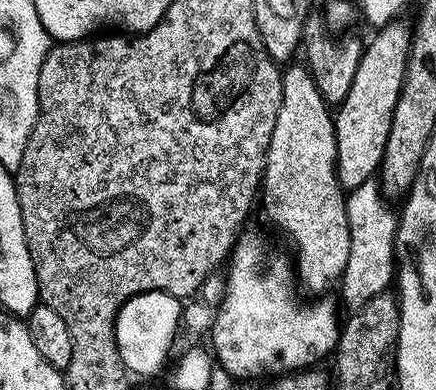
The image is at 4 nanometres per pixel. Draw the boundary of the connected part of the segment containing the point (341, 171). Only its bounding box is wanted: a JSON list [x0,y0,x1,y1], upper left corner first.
[333,18,413,190]

